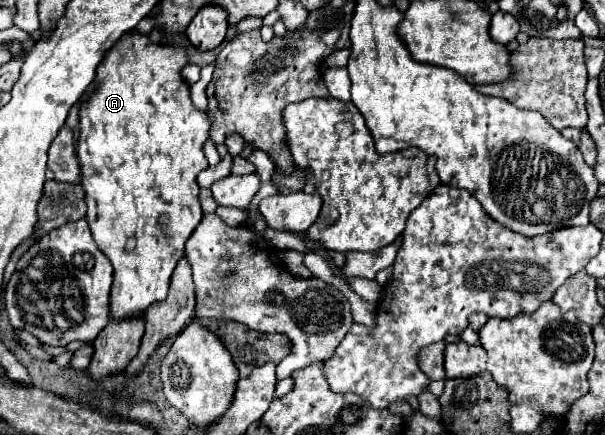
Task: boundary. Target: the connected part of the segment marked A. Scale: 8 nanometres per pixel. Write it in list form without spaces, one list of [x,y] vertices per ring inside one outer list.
[[[132,31],[132,33],[126,33],[118,43],[116,47],[112,47],[104,59],[104,63],[100,63],[98,67],[98,73],[96,73],[96,81],[98,81],[98,89],[94,91],[94,95],[82,103],[80,107],[80,137],[78,137],[78,157],[80,157],[80,165],[82,165],[82,187],[86,191],[86,220],[92,229],[92,235],[96,239],[96,245],[104,251],[104,255],[112,261],[114,265],[114,283],[112,283],[112,291],[110,291],[110,315],[112,315],[112,321],[104,327],[104,331],[94,339],[94,357],[92,357],[92,363],[88,365],[88,375],[94,379],[94,381],[102,381],[104,377],[108,375],[116,375],[116,373],[122,373],[128,363],[136,357],[138,353],[138,345],[140,345],[140,339],[142,339],[142,319],[132,319],[132,317],[144,317],[146,315],[146,309],[152,305],[152,303],[160,303],[168,297],[168,287],[170,287],[170,277],[178,261],[184,257],[184,245],[188,241],[188,237],[194,233],[194,229],[198,227],[198,223],[202,221],[202,209],[200,209],[200,199],[198,199],[198,193],[200,193],[200,187],[196,183],[196,177],[202,169],[208,167],[208,161],[204,157],[204,143],[208,139],[208,131],[210,131],[210,123],[208,123],[208,117],[198,111],[194,105],[192,105],[192,99],[190,99],[190,87],[188,83],[182,79],[180,71],[182,67],[188,63],[188,57],[186,57],[186,49],[182,47],[164,47],[164,45],[156,45],[152,43],[148,37]]]

